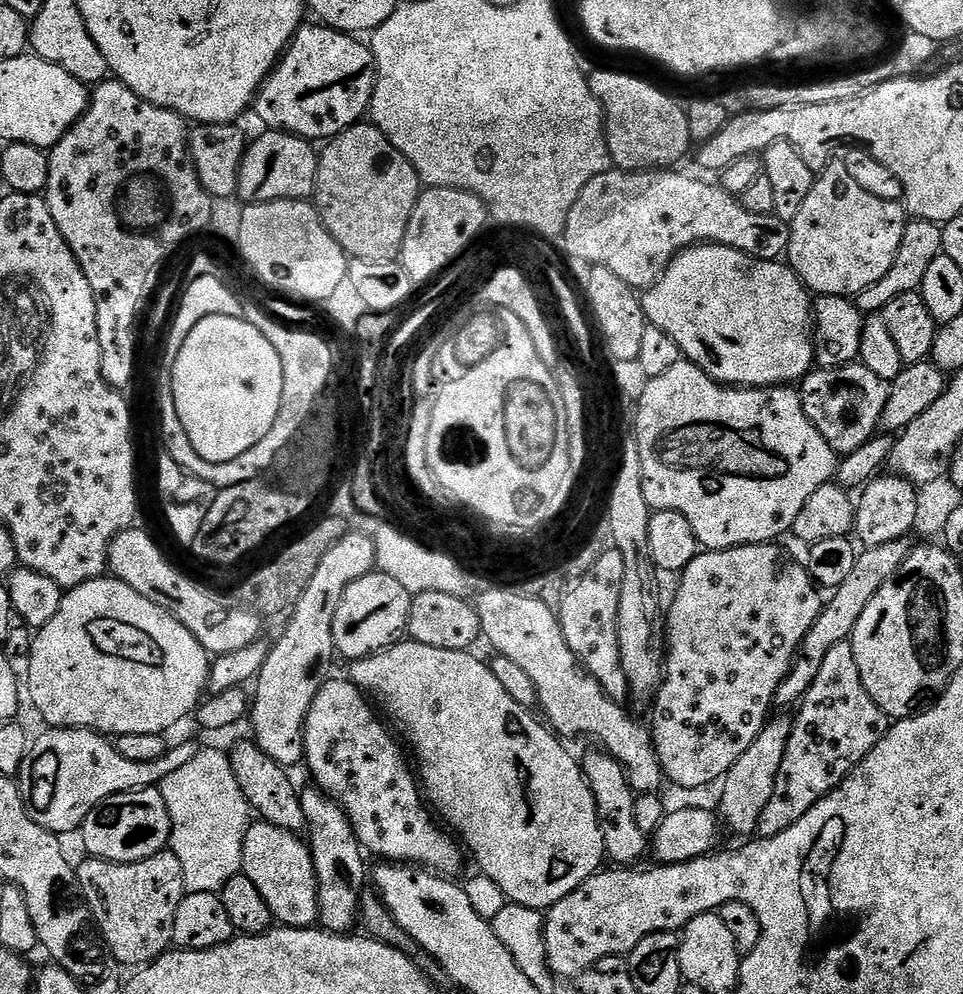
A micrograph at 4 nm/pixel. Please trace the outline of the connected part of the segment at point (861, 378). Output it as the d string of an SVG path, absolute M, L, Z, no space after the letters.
M853 362L841 368L817 367L799 381L798 391L806 418L814 422L818 434L830 442L835 452L846 457L877 435L889 387L889 381L866 370L864 364Z

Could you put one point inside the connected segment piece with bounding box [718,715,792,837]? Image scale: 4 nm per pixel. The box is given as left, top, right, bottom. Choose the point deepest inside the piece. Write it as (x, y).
(746, 787)

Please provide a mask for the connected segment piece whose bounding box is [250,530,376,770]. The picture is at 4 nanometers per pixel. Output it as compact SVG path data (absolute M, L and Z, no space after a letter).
M349 531L324 555L322 562L318 562L318 570L314 578L310 578L310 586L306 586L302 598L287 617L289 620L284 633L277 638L276 645L273 643L268 649L266 662L254 681L256 696L254 692L250 704L251 735L267 756L286 769L295 769L295 764L303 761L304 723L308 710L324 681L329 679L332 659L338 656L332 637L334 610L338 610L338 602L342 602L346 586L375 568L373 537Z

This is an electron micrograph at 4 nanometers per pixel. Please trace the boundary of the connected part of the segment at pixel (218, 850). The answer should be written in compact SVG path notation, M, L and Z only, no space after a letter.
M205 747L182 770L174 770L158 787L172 823L170 850L182 862L184 891L219 893L230 878L241 875L244 867L244 835L248 833L250 809L228 762L229 753Z

